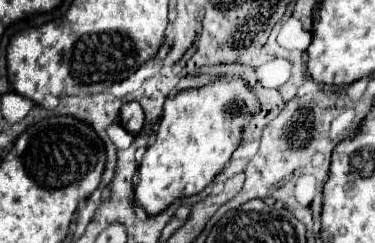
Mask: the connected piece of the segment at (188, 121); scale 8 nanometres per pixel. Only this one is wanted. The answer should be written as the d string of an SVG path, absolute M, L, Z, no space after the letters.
M219 78L205 88L185 90L169 98L155 132L155 142L147 148L139 164L135 204L141 206L147 216L153 216L161 214L177 198L199 194L229 162L241 142L243 124L251 120L255 112L259 112L257 98L239 78Z

